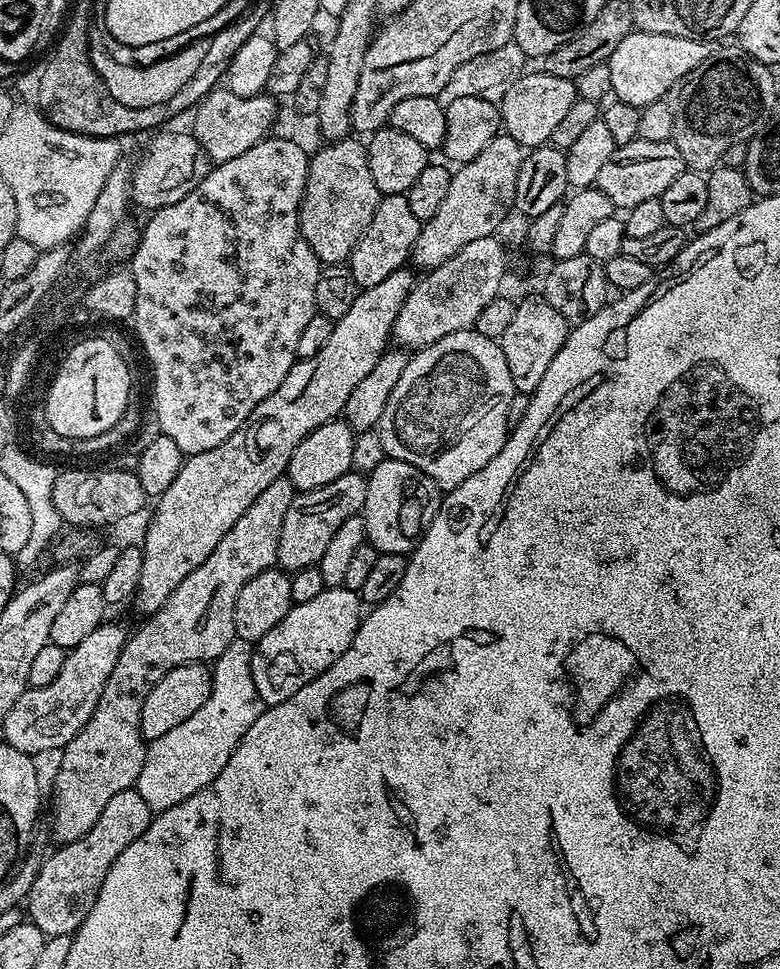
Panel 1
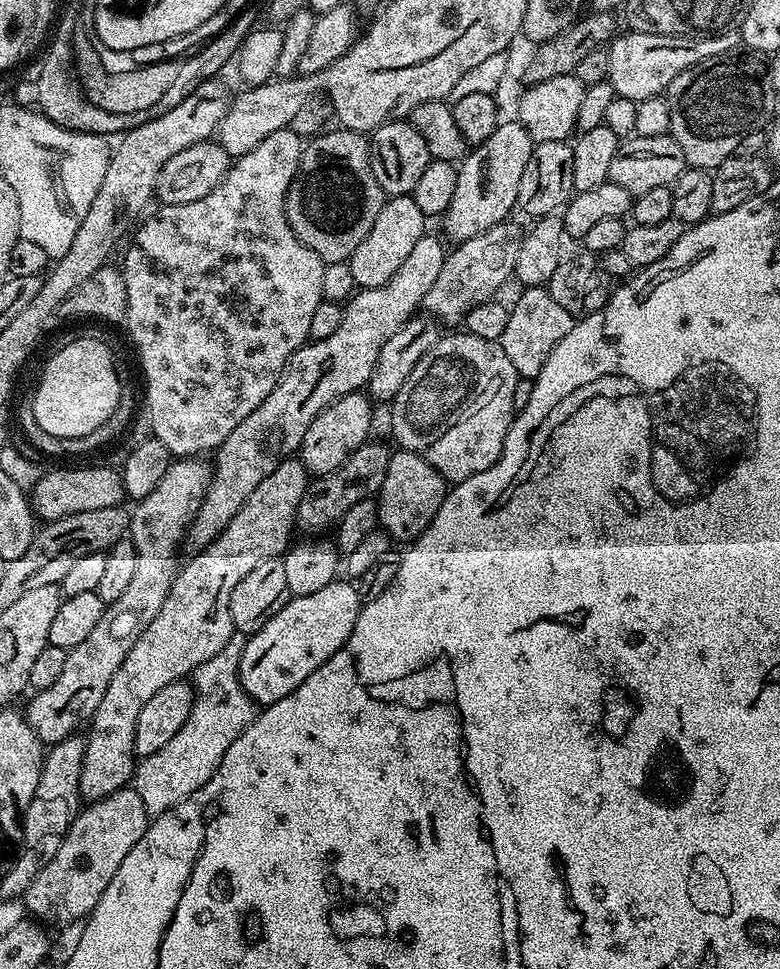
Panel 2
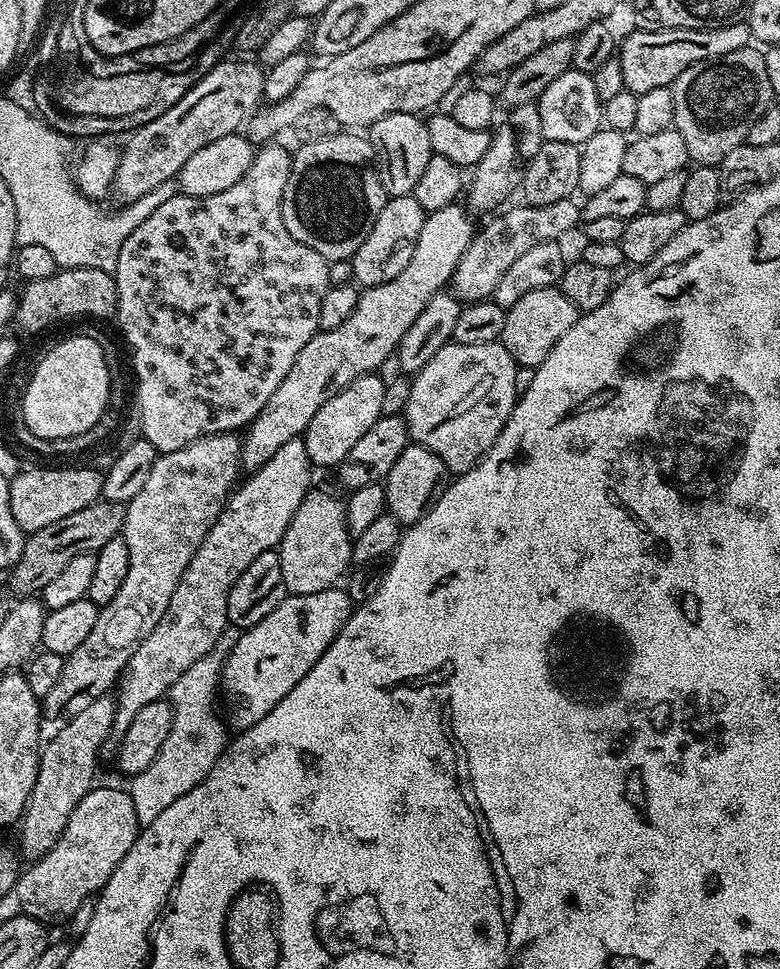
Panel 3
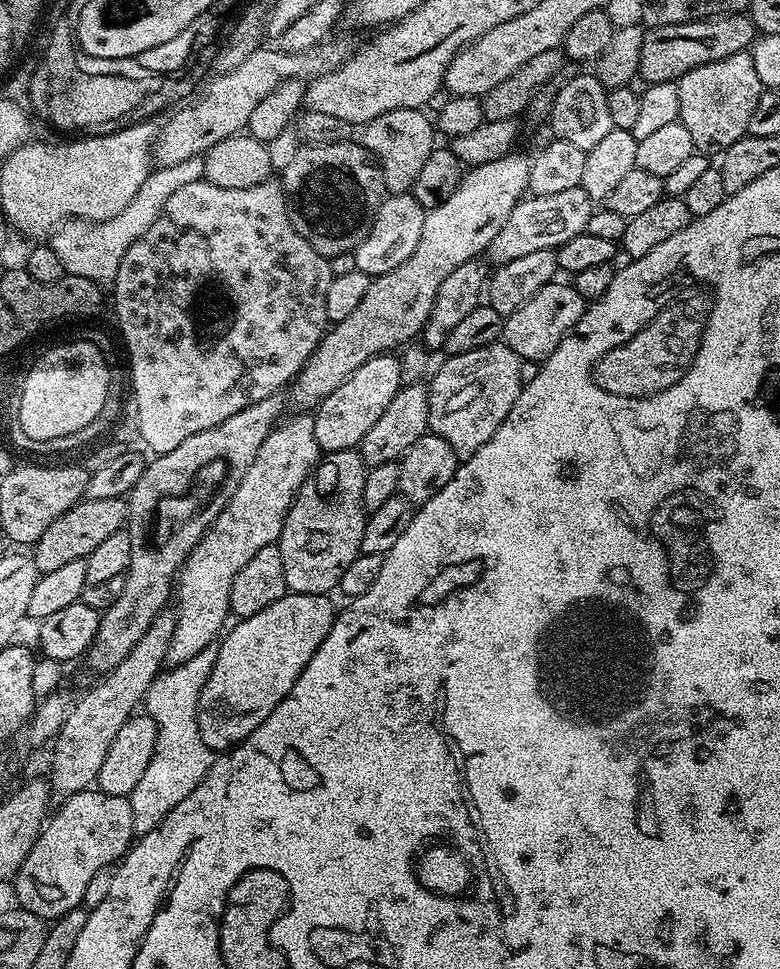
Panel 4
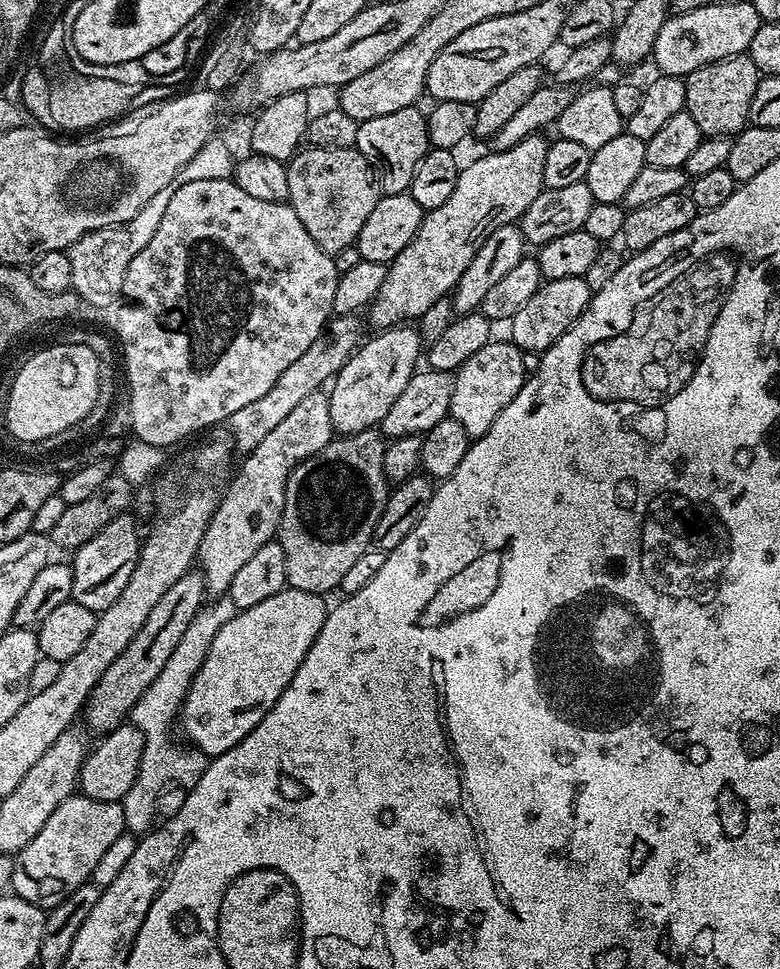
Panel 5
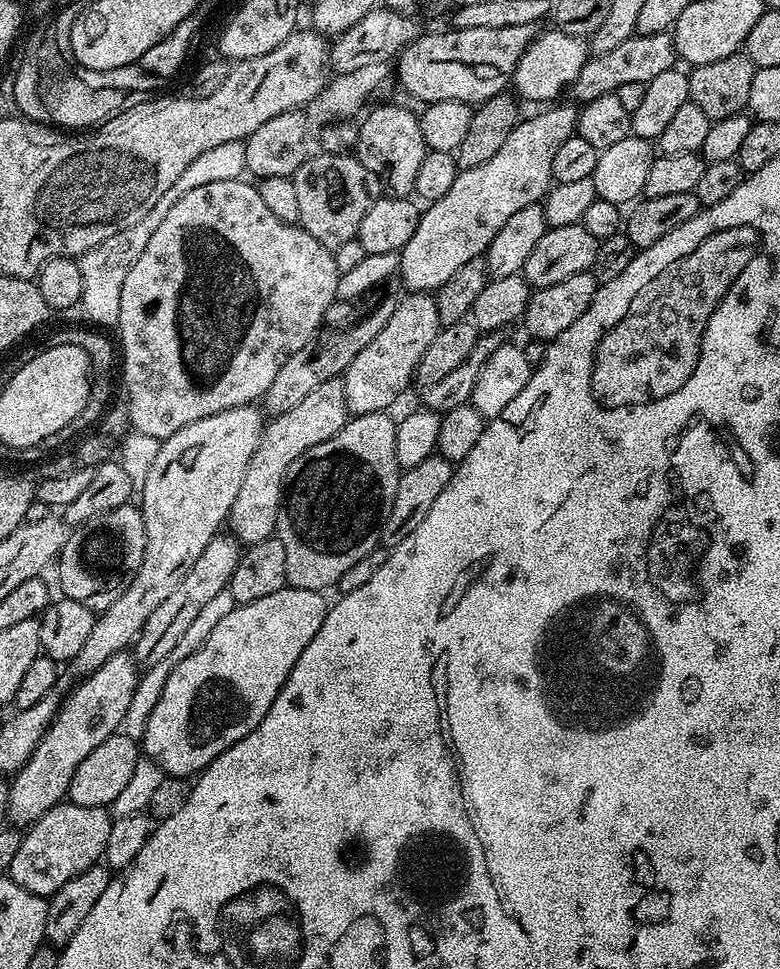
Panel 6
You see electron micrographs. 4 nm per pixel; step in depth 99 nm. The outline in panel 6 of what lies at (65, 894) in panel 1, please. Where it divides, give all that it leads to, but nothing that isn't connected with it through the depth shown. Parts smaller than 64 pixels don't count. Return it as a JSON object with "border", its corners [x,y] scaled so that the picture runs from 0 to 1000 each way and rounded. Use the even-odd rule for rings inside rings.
{"border":[[[91,828],[69,831],[29,860],[23,881],[13,891],[9,903],[23,914],[65,927],[73,918],[85,914],[85,910],[90,910],[90,906],[105,902],[132,884],[144,847],[138,834],[100,832]]]}

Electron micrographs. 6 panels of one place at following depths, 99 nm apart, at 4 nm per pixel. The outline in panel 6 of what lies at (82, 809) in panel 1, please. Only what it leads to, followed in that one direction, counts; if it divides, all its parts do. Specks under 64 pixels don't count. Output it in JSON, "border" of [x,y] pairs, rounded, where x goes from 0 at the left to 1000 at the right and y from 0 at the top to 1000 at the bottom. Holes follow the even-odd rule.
{"border":[[[437,389],[423,390],[423,394],[413,394],[382,419],[365,425],[355,425],[338,439],[331,460],[326,464],[326,473],[321,473],[321,481],[315,481],[315,493],[310,493],[310,503],[305,505],[305,514],[300,514],[300,522],[295,526],[290,541],[296,552],[309,562],[329,561],[337,557],[350,556],[354,548],[354,536],[359,525],[359,515],[364,512],[364,490],[377,477],[397,460],[408,460],[408,456],[418,456],[418,452],[428,452],[433,444],[449,431],[444,419],[444,402]]]}

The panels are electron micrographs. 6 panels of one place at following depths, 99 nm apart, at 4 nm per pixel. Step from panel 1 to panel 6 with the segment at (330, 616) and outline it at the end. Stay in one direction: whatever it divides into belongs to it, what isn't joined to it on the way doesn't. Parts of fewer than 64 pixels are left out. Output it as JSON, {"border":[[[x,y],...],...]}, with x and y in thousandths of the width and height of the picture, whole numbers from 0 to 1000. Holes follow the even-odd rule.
{"border":[[[367,605],[362,609],[356,609],[356,613],[346,613],[346,617],[331,617],[331,621],[309,623],[300,630],[295,630],[295,634],[290,634],[290,638],[285,638],[285,642],[279,642],[279,646],[274,646],[269,658],[264,658],[264,663],[256,670],[249,675],[244,675],[244,679],[231,681],[228,687],[218,696],[218,700],[213,702],[213,708],[208,710],[208,720],[203,720],[203,729],[197,729],[197,733],[190,738],[187,753],[182,761],[183,779],[188,783],[196,784],[206,798],[215,800],[217,797],[221,801],[246,803],[260,797],[262,792],[269,786],[274,786],[274,782],[279,782],[279,778],[285,778],[295,770],[300,770],[300,766],[315,762],[315,757],[321,757],[321,753],[326,753],[326,749],[331,749],[331,745],[336,745],[336,741],[341,741],[351,720],[356,720],[367,700],[372,700],[372,691],[377,691],[377,683],[382,683],[382,679],[387,679],[387,671],[392,671],[392,667],[397,667],[397,658],[403,658],[403,654],[408,654],[408,646],[413,646],[423,626],[422,620],[415,620],[415,617],[418,617],[415,611]]]}

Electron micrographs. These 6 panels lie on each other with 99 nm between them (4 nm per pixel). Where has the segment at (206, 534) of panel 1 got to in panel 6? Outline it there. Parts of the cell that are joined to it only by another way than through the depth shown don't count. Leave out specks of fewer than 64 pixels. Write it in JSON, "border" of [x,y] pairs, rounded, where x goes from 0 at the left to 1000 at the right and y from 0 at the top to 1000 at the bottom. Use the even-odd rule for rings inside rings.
{"border":[[[732,106],[717,107],[699,110],[703,111],[699,116],[678,124],[677,121],[668,123],[628,167],[591,175],[574,199],[553,207],[540,218],[531,246],[526,246],[513,260],[510,289],[519,293],[523,301],[558,302],[576,291],[590,275],[624,261],[633,241],[654,229],[658,221],[674,217],[681,211],[692,211],[703,201],[709,189],[710,159],[715,159],[715,151],[738,136],[740,112],[733,112]]]}

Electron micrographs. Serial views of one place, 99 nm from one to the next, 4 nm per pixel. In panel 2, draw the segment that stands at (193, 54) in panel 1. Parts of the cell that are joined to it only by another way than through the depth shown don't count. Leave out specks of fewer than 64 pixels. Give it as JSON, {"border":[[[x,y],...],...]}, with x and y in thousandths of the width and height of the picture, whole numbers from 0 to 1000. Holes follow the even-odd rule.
{"border":[[[92,50],[92,60],[95,63],[95,77],[108,93],[115,105],[131,109],[131,114],[141,114],[146,118],[172,118],[182,114],[195,114],[203,105],[208,105],[208,97],[223,89],[223,84],[228,82],[228,72],[232,63],[229,61],[209,62],[196,66],[182,66],[163,76],[150,78],[136,78],[128,70],[128,62],[123,62],[123,54],[110,52],[100,54],[100,50]]]}

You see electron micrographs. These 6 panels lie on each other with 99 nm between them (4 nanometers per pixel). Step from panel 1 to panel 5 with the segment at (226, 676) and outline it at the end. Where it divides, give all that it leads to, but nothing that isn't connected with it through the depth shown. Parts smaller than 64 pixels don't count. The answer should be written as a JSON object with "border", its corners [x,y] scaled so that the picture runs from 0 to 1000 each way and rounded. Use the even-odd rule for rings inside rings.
{"border":[[[291,613],[276,616],[269,622],[258,626],[249,642],[244,642],[244,646],[238,646],[238,654],[233,654],[233,663],[228,663],[228,667],[223,667],[223,672],[218,674],[218,680],[213,682],[213,687],[208,687],[203,700],[197,700],[197,704],[192,704],[192,708],[187,708],[187,716],[182,716],[182,720],[177,720],[177,724],[169,731],[167,746],[173,751],[182,753],[185,773],[182,774],[182,791],[177,791],[177,803],[172,803],[172,811],[167,811],[167,815],[162,815],[156,827],[159,853],[165,860],[185,861],[196,853],[195,845],[200,842],[200,829],[205,826],[205,816],[209,813],[215,813],[219,809],[232,809],[232,814],[244,814],[254,807],[254,803],[259,803],[259,799],[267,793],[269,781],[264,777],[254,775],[249,770],[229,772],[215,759],[221,755],[221,747],[223,751],[223,744],[229,740],[231,731],[236,728],[236,721],[249,696],[254,696],[254,691],[259,691],[259,683],[264,683],[264,675],[274,663],[274,654],[279,654],[279,650],[285,650],[285,646],[290,646],[290,642],[295,642],[295,638],[300,638],[304,631],[300,621]]]}

